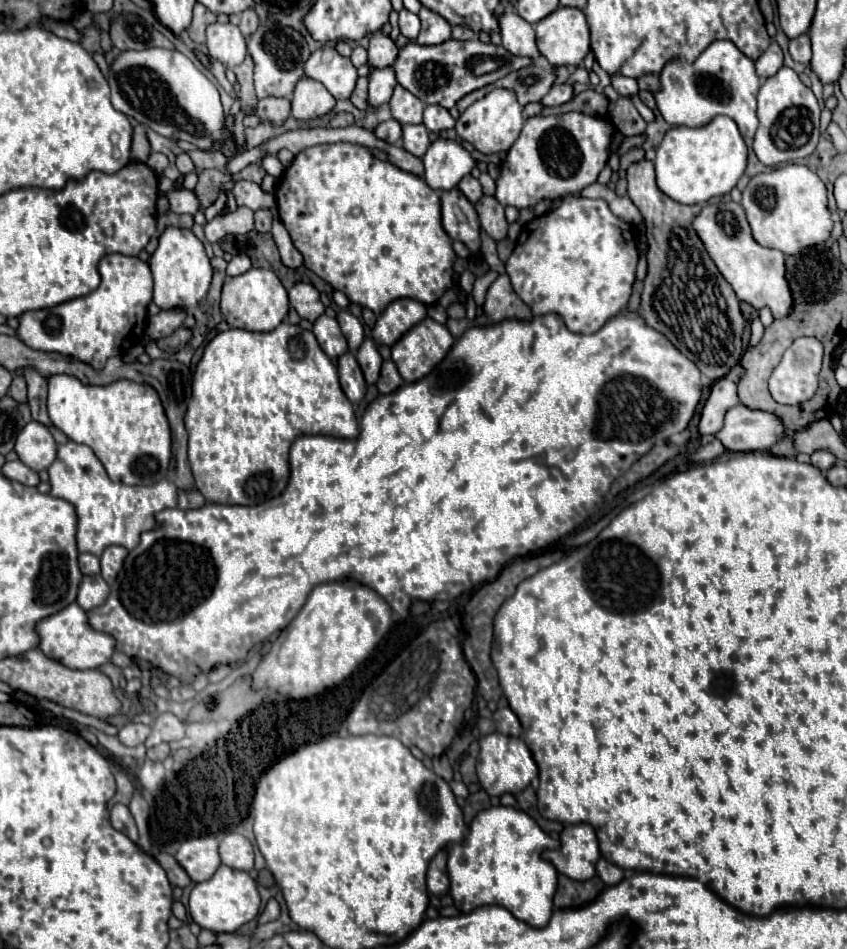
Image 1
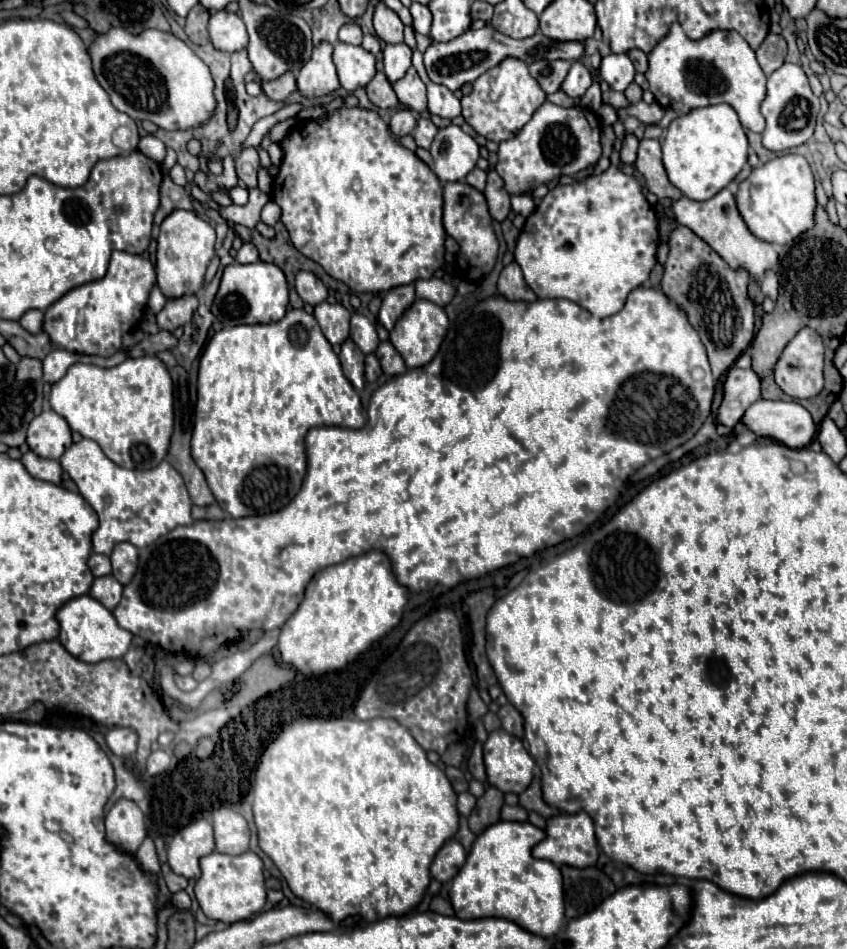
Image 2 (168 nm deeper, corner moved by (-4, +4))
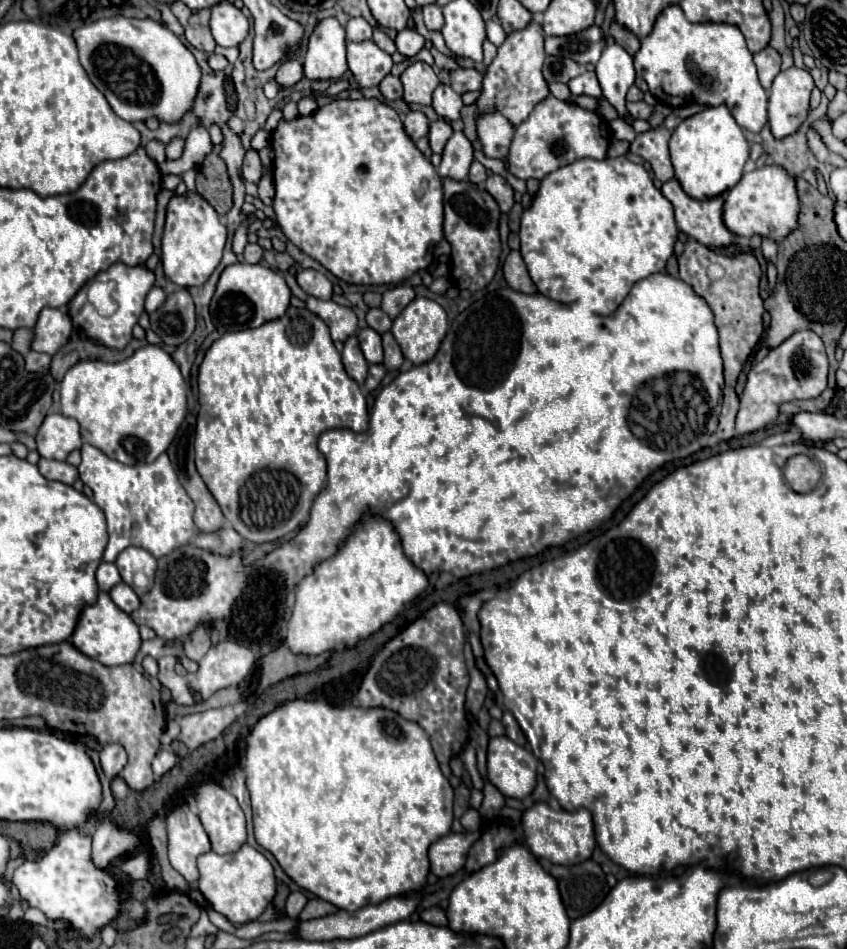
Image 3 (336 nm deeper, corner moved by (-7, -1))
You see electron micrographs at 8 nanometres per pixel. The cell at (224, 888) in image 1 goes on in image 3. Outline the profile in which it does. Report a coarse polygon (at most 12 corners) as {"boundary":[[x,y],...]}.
{"boundary":[[248,844],[200,854],[200,892],[232,924],[276,894],[270,860]]}

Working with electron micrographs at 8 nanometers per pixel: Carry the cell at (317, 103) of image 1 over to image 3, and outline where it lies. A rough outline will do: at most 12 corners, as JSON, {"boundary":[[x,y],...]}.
{"boundary":[[324,18],[308,38],[304,76],[338,80],[346,30]]}

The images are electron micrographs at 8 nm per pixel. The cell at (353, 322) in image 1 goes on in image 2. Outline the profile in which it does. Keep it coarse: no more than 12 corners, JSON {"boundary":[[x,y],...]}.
{"boundary":[[351,315],[349,339],[373,353],[379,345],[375,325],[365,315]]}

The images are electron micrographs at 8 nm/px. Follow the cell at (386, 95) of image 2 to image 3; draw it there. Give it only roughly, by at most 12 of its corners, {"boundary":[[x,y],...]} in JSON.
{"boundary":[[388,74],[380,82],[386,100],[402,98],[402,82]]}

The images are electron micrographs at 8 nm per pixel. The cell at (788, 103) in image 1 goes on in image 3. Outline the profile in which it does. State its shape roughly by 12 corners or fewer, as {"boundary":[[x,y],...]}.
{"boundary":[[806,68],[780,72],[768,96],[776,138],[808,118],[814,80]]}

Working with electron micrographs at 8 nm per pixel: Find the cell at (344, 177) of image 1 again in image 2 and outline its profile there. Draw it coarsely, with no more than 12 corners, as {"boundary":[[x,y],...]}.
{"boundary":[[375,111],[301,121],[273,201],[355,293],[431,279],[441,183]]}

